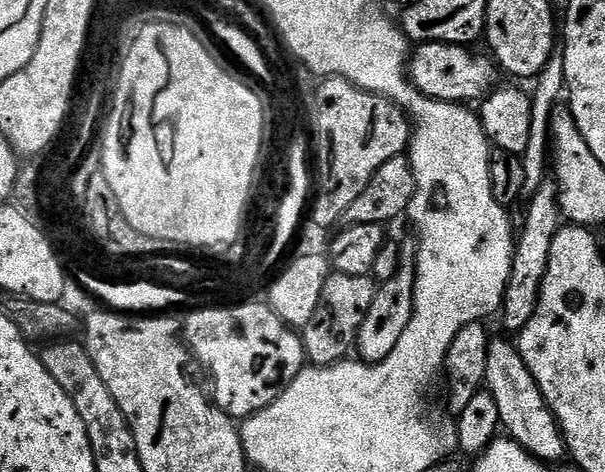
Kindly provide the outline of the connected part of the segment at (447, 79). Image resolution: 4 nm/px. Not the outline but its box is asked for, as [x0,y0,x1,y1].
[408,42,499,103]

